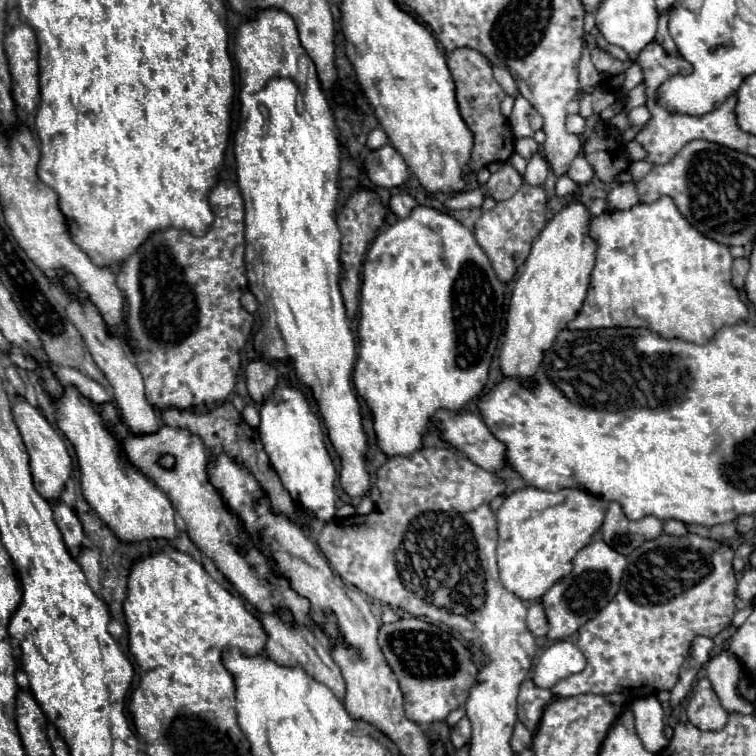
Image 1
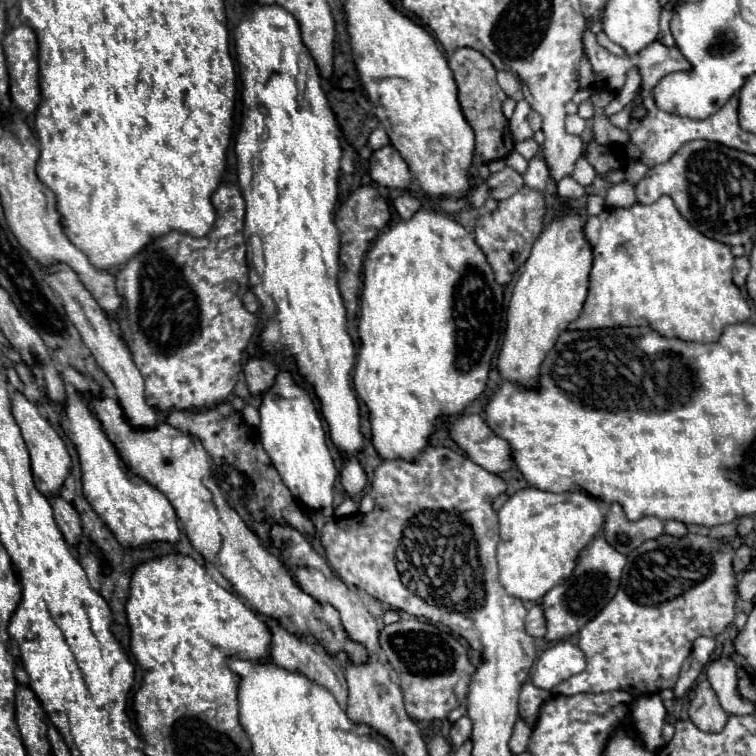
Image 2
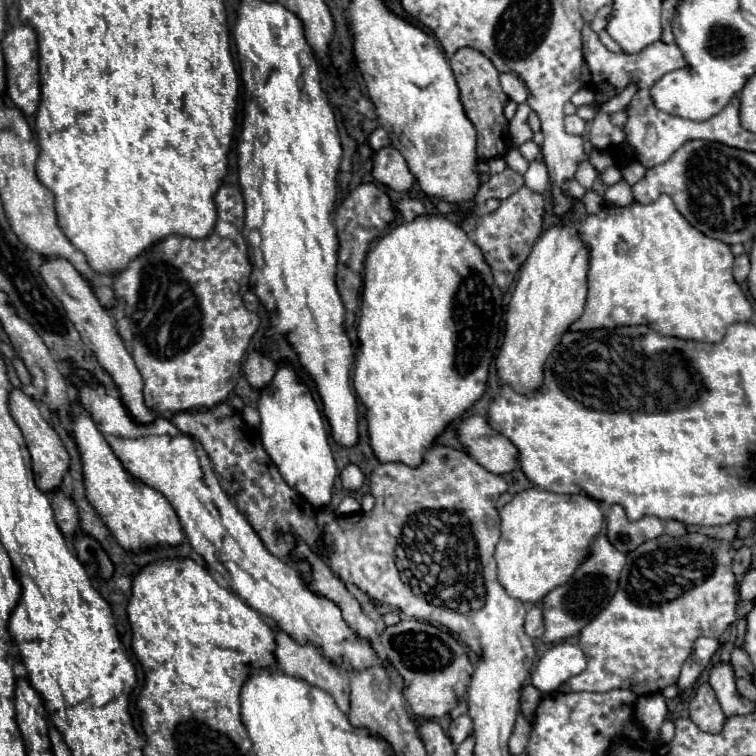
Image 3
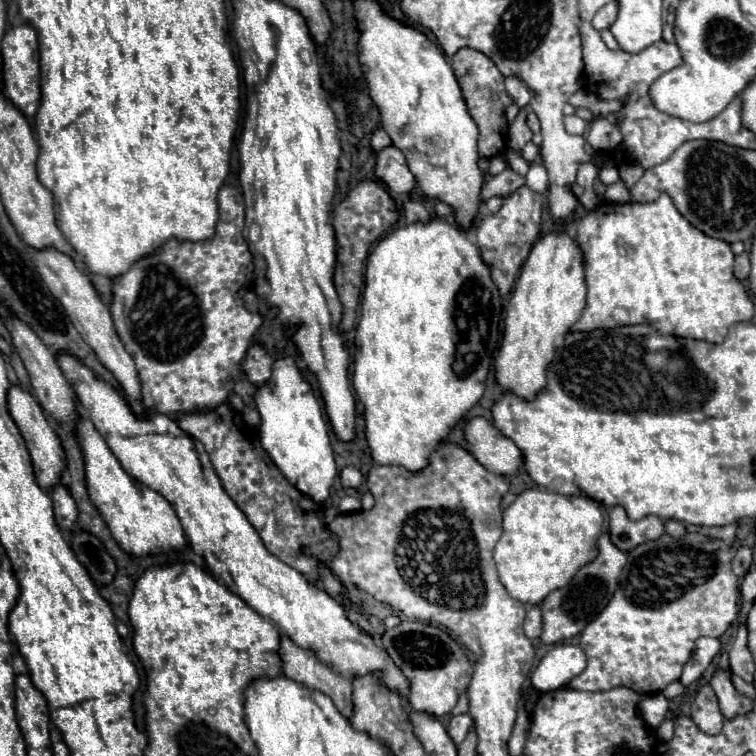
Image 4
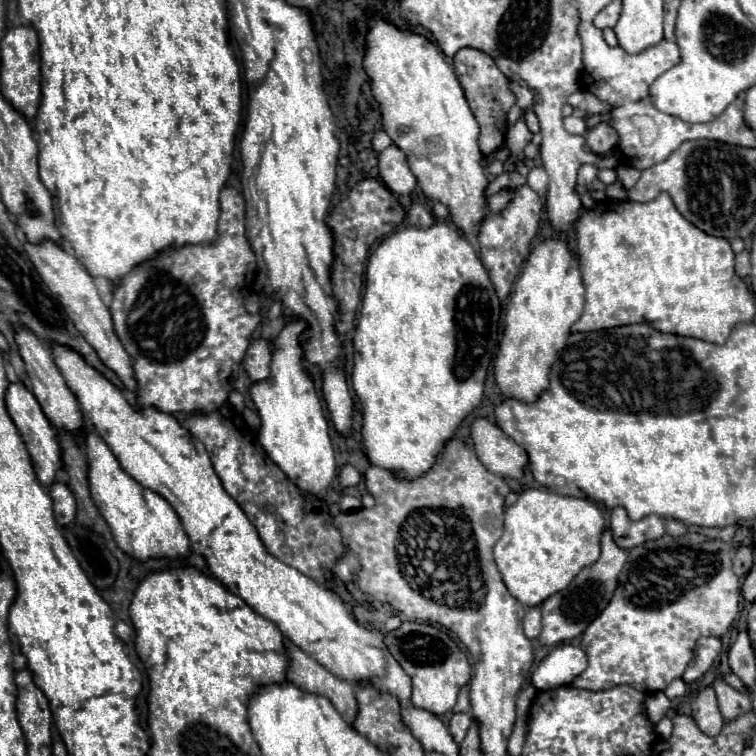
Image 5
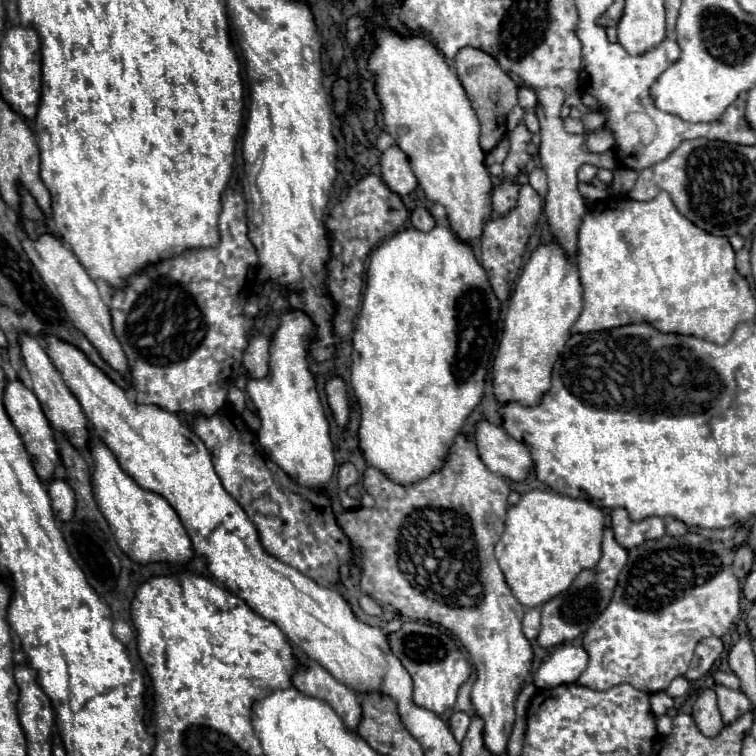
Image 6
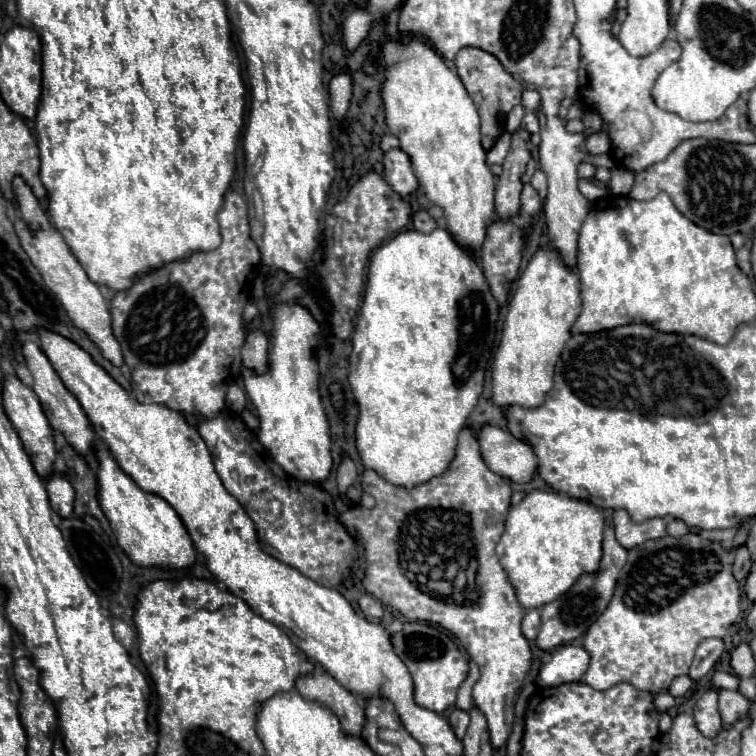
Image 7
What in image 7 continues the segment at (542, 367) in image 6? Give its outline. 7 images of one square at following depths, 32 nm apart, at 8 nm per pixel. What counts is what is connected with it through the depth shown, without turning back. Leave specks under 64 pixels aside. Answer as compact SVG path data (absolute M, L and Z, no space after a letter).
M538 250L518 280L518 290L508 304L502 340L492 364L492 400L500 408L512 404L538 408L552 390L556 362L570 340L570 328L580 314L578 272L564 266L556 250Z

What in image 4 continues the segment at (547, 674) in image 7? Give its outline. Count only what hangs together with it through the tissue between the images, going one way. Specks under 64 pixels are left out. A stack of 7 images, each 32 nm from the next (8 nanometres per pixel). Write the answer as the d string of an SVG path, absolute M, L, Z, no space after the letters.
M558 644L554 646L532 672L532 686L538 692L550 692L566 686L574 676L586 668L586 654L580 646Z

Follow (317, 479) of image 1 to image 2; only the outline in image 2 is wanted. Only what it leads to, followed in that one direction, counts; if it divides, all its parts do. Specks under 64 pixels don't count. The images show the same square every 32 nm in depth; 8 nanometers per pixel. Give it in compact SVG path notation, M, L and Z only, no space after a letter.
M288 370L278 372L274 386L262 394L260 404L260 440L270 456L272 464L280 472L284 484L290 492L302 500L308 508L318 510L326 516L332 514L332 488L338 476L332 454L326 446L326 432L320 420L320 414L308 394L306 388L296 386L292 374Z

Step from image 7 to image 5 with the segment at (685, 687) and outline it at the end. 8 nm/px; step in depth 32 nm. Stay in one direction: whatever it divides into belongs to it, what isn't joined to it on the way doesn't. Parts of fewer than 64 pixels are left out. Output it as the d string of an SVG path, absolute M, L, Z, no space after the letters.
M678 678L678 680L674 680L674 682L664 690L664 694L666 694L668 698L674 698L674 696L684 696L686 690L688 690L688 684L686 684L682 678Z

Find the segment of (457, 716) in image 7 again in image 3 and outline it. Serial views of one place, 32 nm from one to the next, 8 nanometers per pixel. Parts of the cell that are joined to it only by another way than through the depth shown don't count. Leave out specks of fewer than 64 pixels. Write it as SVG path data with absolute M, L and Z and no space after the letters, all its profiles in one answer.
M458 716L450 722L450 730L448 736L452 738L452 742L456 746L460 746L464 742L464 738L472 732L472 718L470 716Z

